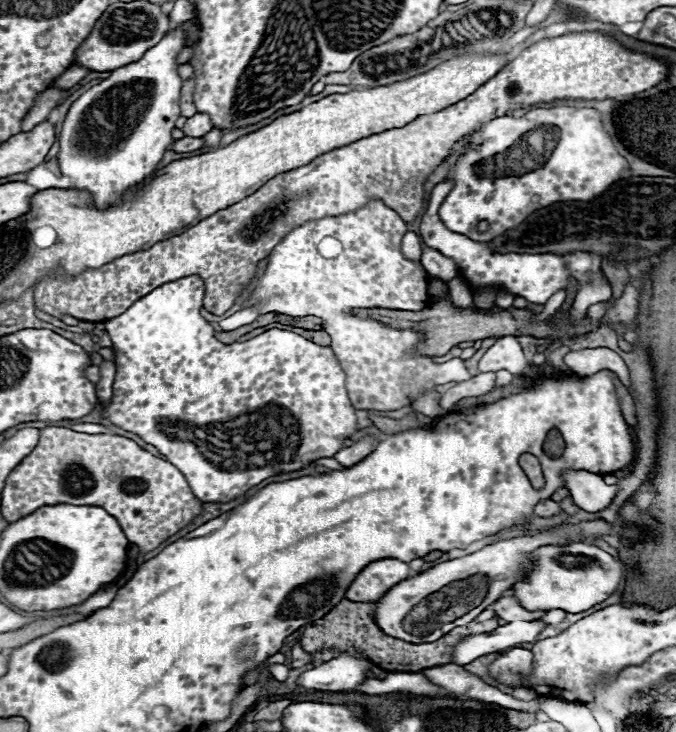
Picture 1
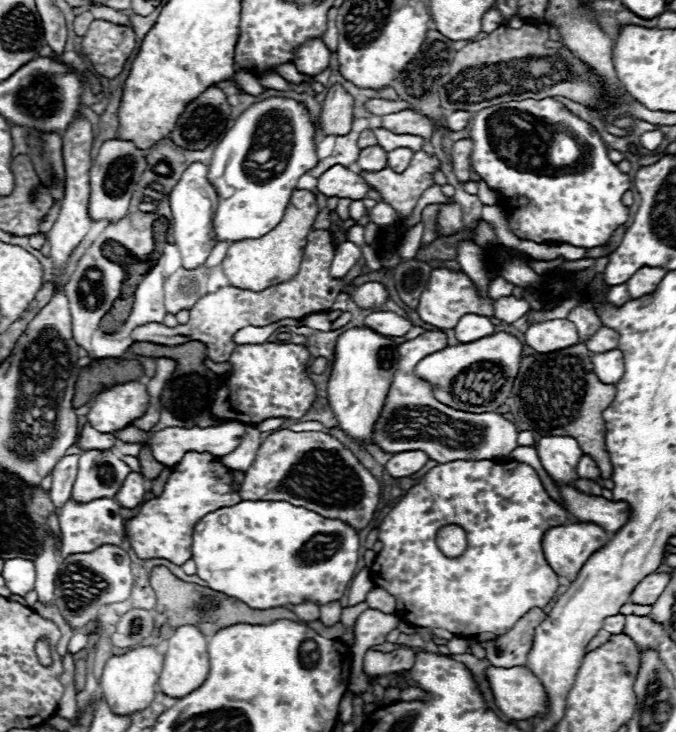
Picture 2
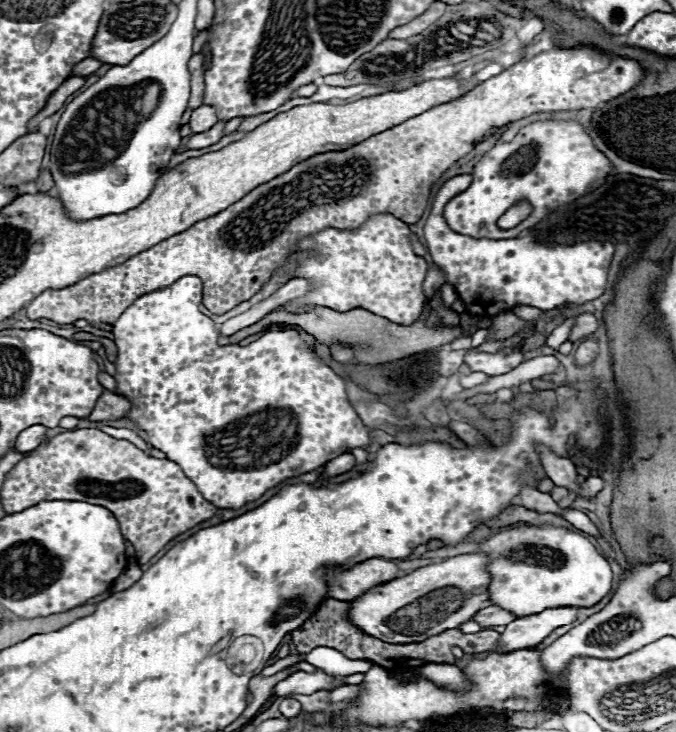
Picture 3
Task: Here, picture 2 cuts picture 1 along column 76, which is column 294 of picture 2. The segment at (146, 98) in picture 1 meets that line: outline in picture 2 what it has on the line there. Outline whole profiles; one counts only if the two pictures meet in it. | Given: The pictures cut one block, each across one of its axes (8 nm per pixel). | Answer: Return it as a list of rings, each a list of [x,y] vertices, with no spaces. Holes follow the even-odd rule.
[[[272,96],[262,102],[248,106],[234,122],[234,126],[224,134],[224,138],[214,148],[210,166],[208,166],[208,180],[218,192],[218,208],[214,212],[214,234],[216,240],[244,240],[244,238],[260,238],[268,234],[276,224],[280,224],[290,196],[296,190],[296,182],[302,174],[316,168],[320,162],[316,154],[316,122],[312,120],[308,108],[294,98]]]

